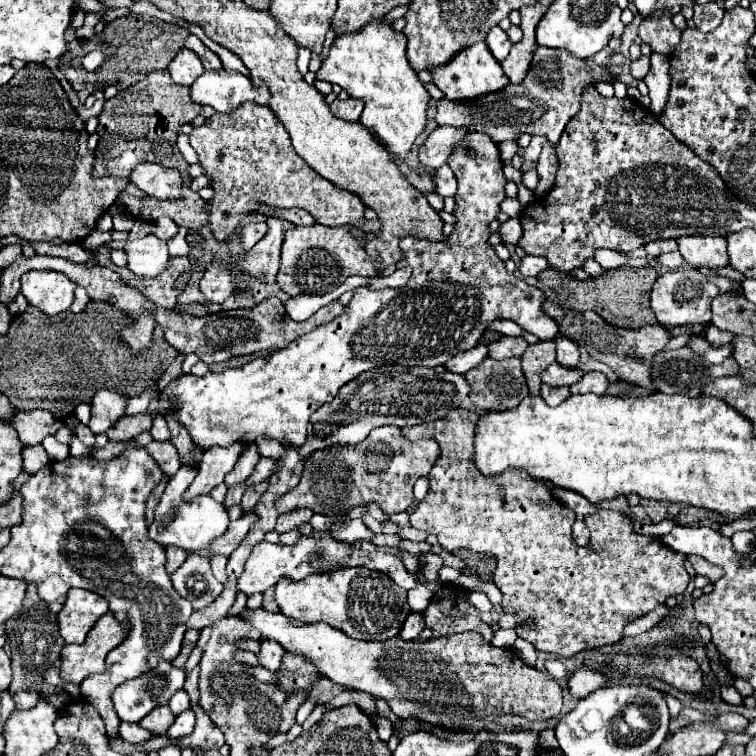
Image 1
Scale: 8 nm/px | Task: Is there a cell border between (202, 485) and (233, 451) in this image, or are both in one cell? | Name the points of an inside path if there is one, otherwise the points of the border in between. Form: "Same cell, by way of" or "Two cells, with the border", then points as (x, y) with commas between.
Same cell, by way of (215, 468)

